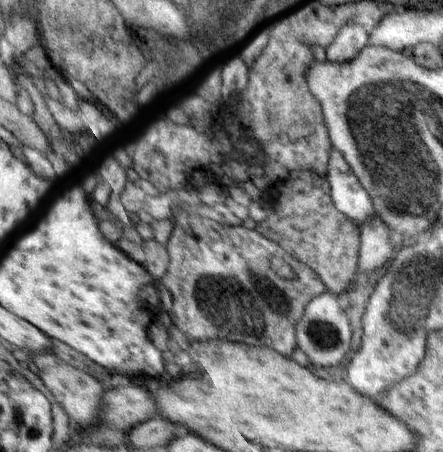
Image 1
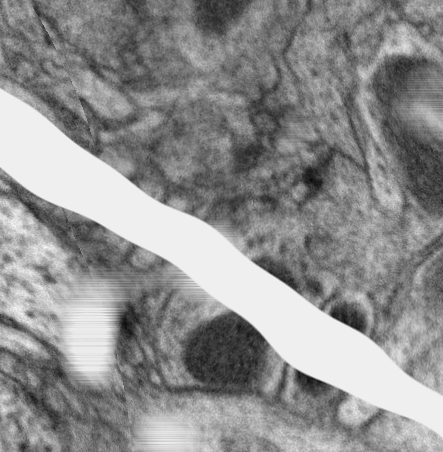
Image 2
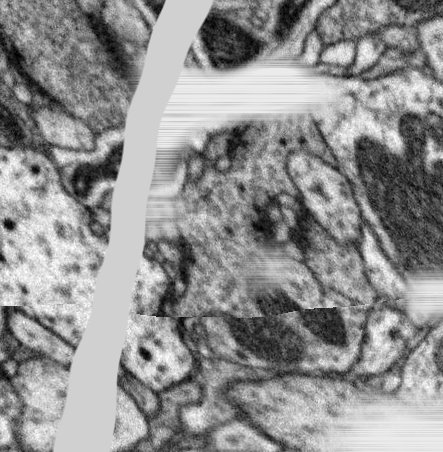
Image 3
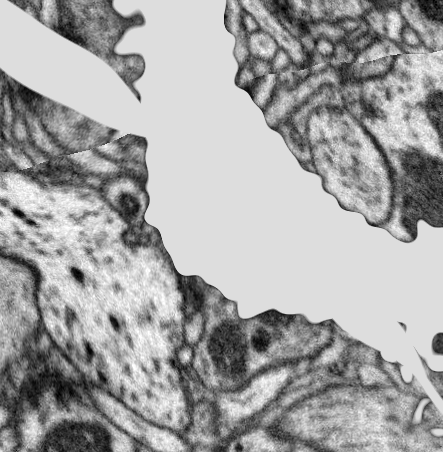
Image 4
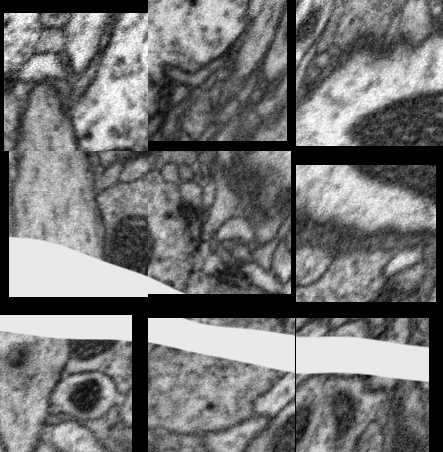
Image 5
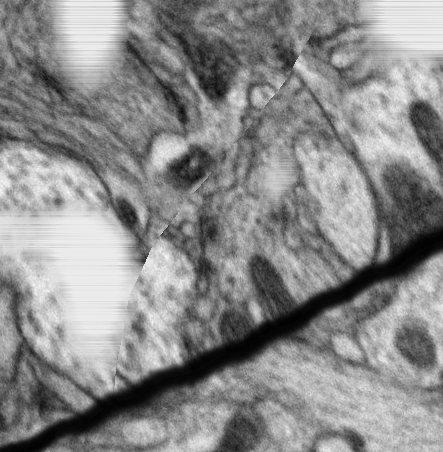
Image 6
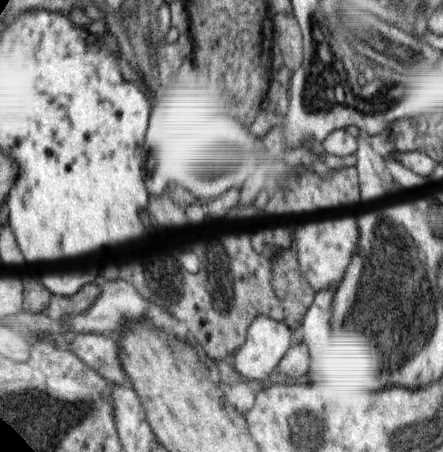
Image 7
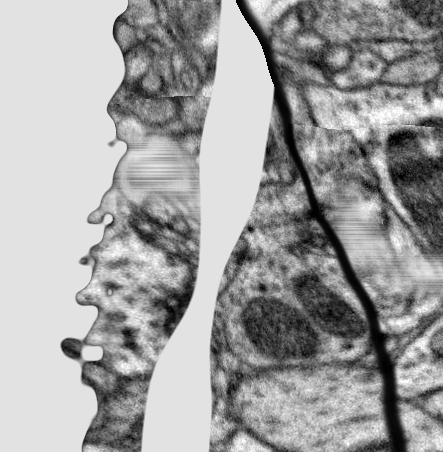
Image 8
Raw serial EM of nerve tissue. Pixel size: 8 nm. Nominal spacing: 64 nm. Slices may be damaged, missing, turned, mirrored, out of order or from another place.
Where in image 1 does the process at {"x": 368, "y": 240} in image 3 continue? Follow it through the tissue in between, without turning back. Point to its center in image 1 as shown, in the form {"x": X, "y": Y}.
{"x": 354, "y": 198}

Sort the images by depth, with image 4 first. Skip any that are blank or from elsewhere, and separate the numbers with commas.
4, 6, 7, 3, 8, 1, 2, 5

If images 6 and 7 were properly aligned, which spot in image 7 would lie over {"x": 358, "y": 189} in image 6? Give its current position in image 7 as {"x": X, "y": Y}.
{"x": 346, "y": 226}

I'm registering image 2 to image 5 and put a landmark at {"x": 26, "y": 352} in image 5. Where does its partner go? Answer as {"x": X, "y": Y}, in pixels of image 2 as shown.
{"x": 232, "y": 443}

